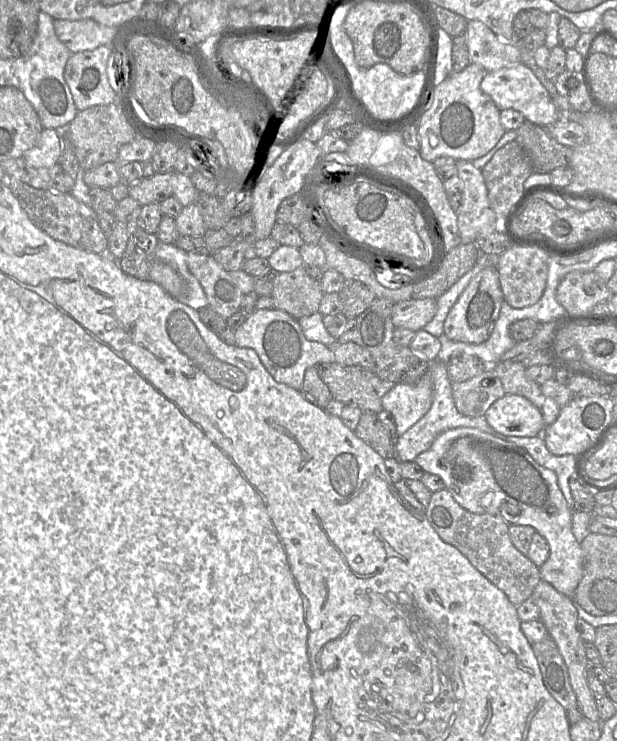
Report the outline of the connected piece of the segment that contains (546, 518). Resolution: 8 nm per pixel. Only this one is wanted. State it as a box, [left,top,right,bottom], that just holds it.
[414,427,584,600]

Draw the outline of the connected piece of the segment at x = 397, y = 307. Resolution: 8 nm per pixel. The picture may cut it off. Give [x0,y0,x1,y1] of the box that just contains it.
[392,299,437,332]

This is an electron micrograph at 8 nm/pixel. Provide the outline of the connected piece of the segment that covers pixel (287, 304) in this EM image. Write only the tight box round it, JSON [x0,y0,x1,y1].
[271,265,324,320]

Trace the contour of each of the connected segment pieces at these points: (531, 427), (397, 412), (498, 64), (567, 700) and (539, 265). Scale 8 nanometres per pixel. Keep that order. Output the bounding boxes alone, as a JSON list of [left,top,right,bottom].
[[484,394,545,437],[382,372,433,437],[466,20,521,72],[532,636,578,710],[497,242,555,309]]

